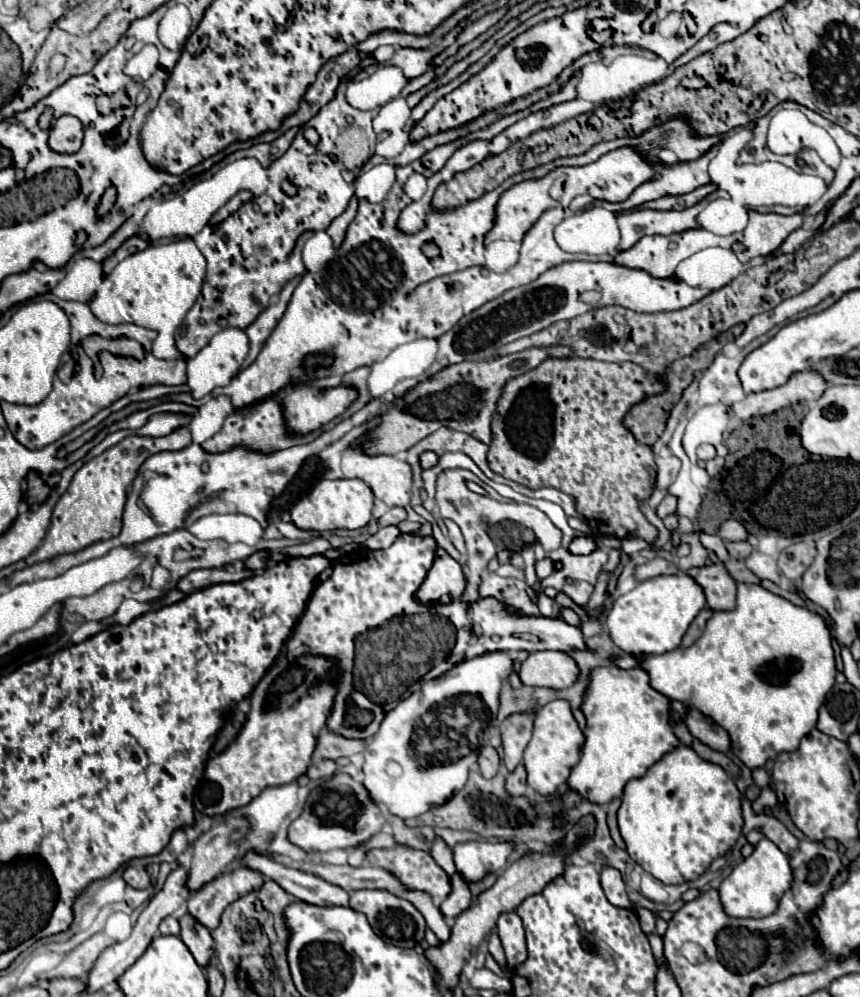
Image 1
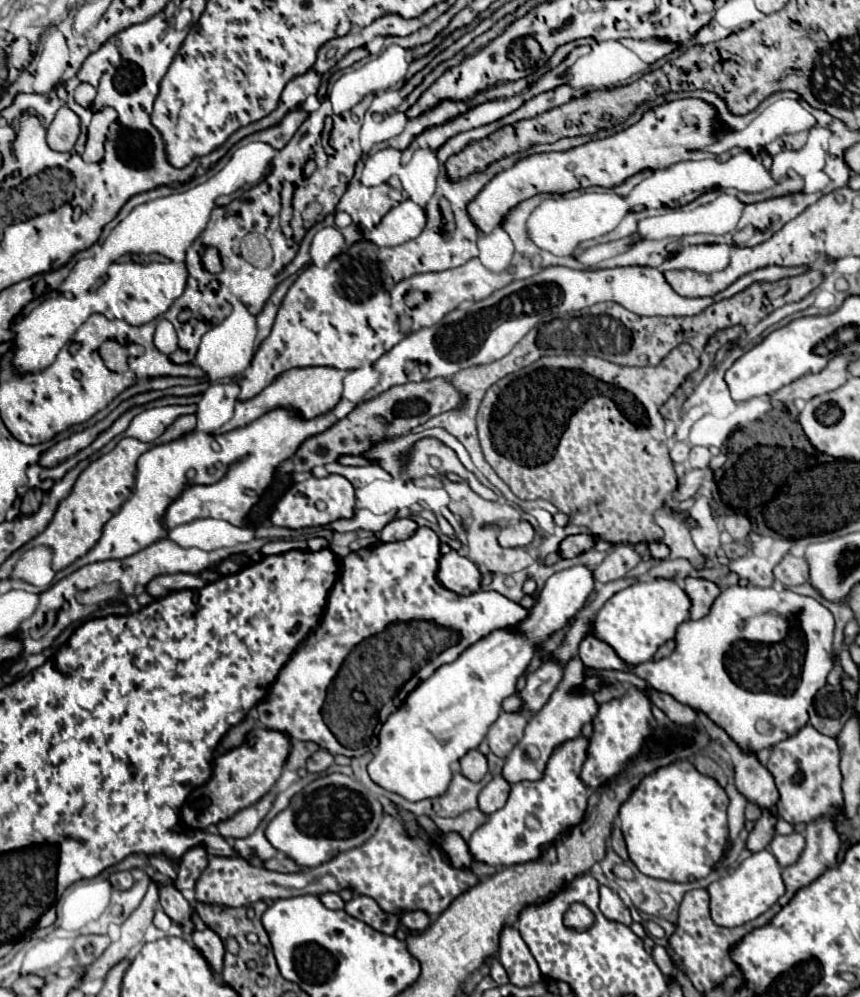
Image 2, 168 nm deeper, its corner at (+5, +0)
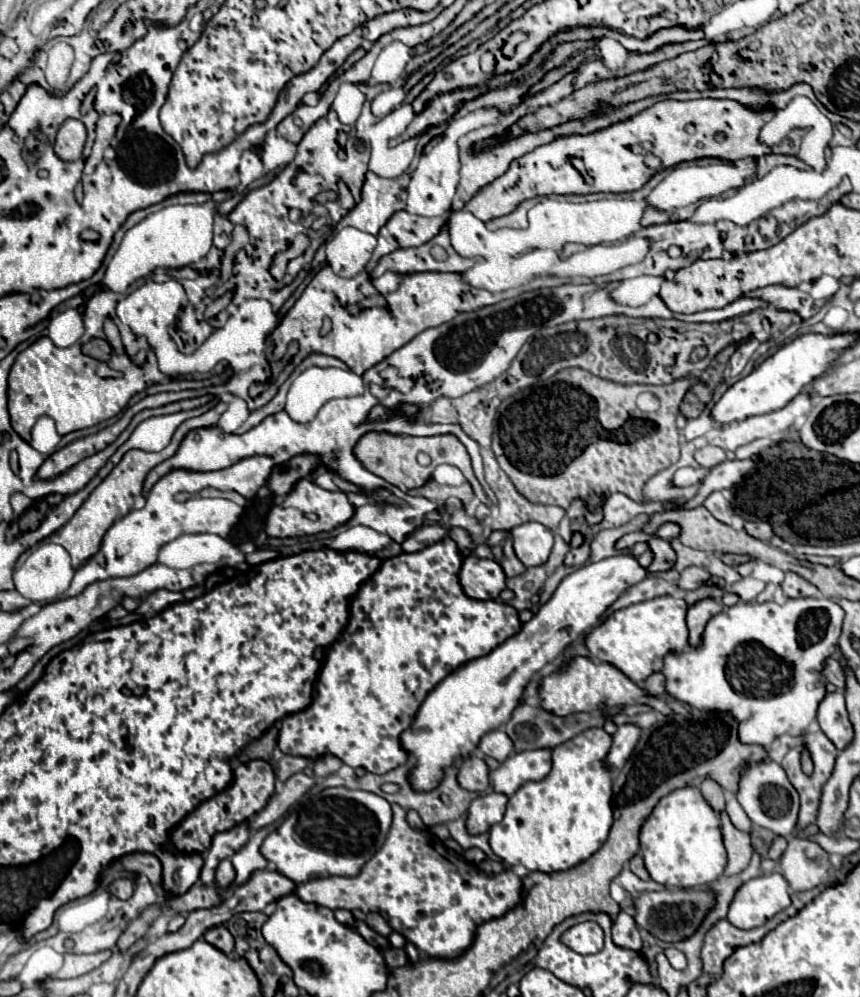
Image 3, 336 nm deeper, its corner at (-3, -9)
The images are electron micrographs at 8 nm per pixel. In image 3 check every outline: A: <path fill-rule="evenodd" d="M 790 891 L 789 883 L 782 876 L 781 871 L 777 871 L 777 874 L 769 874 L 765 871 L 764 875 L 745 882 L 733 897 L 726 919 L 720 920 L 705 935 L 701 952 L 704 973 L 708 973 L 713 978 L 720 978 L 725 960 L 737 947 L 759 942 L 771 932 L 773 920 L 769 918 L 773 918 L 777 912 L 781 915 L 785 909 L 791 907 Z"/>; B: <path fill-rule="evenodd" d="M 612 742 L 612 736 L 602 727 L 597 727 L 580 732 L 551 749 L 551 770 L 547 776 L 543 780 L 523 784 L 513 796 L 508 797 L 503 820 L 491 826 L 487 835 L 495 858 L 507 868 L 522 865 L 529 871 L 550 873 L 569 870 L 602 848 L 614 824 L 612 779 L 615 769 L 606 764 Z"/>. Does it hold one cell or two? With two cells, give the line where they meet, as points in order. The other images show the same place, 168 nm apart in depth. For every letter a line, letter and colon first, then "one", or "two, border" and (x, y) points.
A: two, border (725, 919), (741, 929), (751, 929), (765, 922), (770, 922)
B: one

